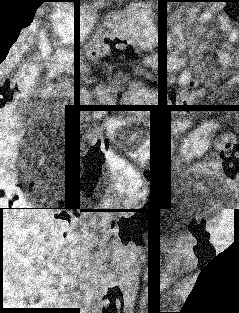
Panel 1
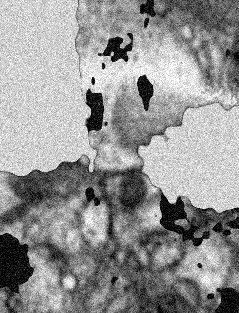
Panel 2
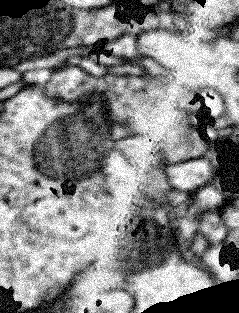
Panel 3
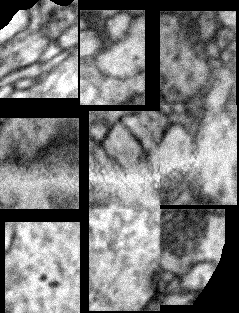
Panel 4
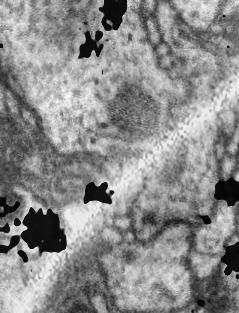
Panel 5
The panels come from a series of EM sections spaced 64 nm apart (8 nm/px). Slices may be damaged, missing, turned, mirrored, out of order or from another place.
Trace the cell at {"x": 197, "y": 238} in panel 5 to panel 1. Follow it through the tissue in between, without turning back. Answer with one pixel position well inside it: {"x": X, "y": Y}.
{"x": 69, "y": 22}

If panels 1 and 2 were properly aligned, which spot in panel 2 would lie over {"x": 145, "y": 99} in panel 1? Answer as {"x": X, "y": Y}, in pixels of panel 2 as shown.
{"x": 150, "y": 220}

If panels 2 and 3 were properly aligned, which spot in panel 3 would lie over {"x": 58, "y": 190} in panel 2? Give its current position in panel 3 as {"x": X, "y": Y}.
{"x": 165, "y": 214}

